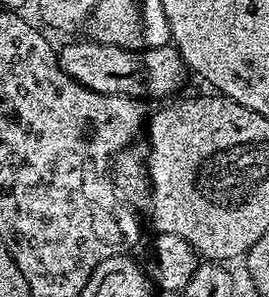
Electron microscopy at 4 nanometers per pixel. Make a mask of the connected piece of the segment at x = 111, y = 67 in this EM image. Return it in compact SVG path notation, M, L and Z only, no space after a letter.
M70 42L61 46L57 53L59 64L66 74L70 74L80 85L98 94L118 94L119 96L168 96L180 88L184 80L186 65L180 52L172 44L157 48L133 50L113 44L89 42Z

